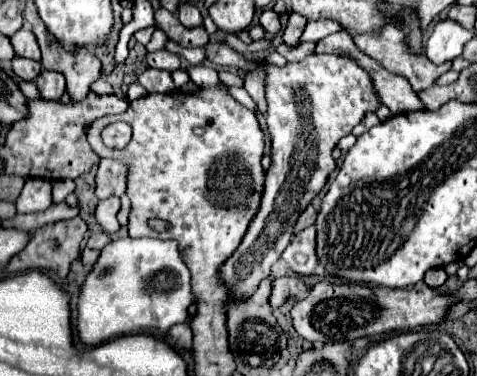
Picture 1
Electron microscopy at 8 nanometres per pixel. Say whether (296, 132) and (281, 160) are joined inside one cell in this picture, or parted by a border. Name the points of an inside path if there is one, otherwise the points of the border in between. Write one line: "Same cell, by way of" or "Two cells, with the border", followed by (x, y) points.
Same cell, by way of (287, 146)

